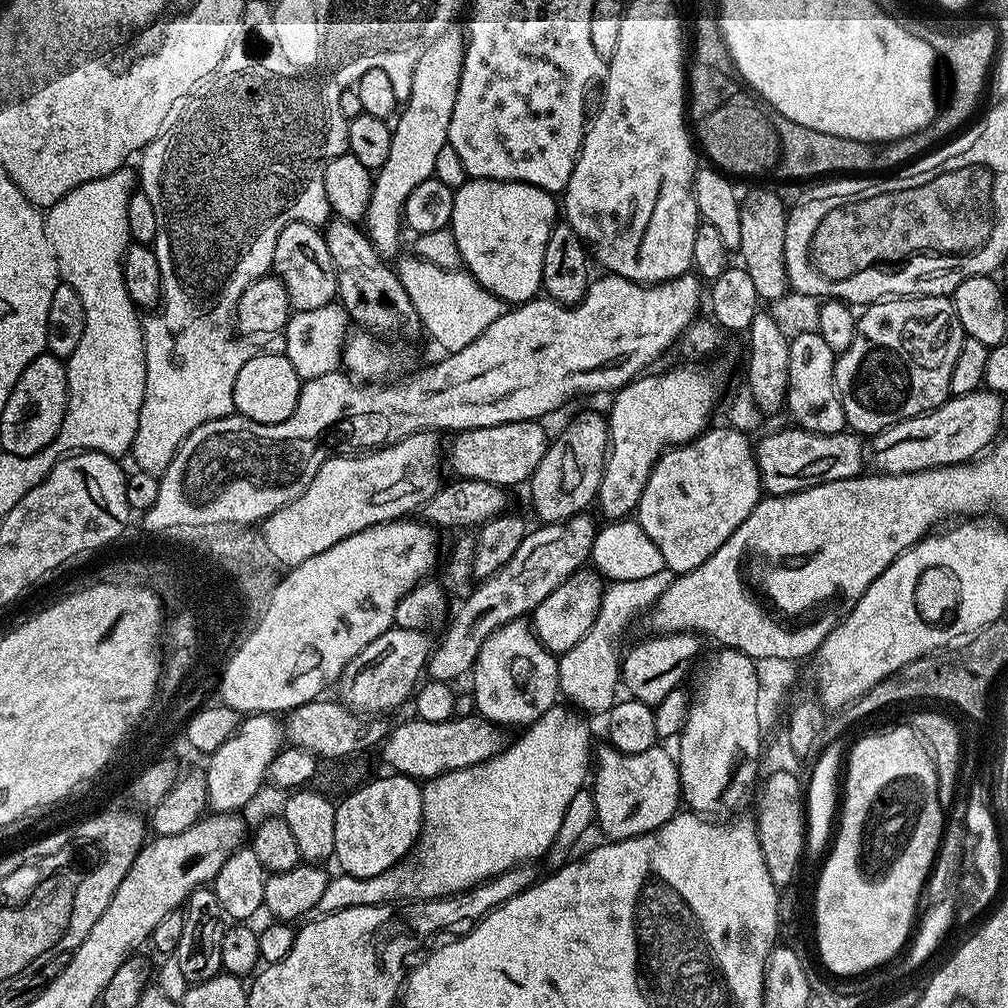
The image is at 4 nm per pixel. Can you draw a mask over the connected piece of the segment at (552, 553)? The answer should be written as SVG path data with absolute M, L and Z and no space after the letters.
M583 512L571 519L533 527L524 536L510 562L490 579L481 581L455 612L440 644L429 657L426 672L434 680L448 683L471 671L486 638L506 622L523 619L591 557L597 523Z

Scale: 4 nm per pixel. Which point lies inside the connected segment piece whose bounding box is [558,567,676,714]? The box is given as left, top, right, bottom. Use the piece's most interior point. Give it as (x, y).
(589, 673)

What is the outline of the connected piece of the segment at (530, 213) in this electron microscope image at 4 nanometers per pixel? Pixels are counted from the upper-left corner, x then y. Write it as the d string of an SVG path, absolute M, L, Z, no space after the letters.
M471 178L461 188L455 189L455 194L450 227L454 239L458 241L458 250L462 250L463 267L505 305L515 306L537 299L542 292L542 262L546 258L546 242L550 242L550 234L558 223L557 197L526 182Z

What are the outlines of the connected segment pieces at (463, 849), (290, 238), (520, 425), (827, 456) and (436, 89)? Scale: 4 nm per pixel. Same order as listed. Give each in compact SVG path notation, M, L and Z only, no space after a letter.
M557 702L533 724L527 725L521 731L524 733L513 744L511 741L497 756L427 781L423 785L424 826L411 859L365 880L343 874L333 875L326 886L326 894L322 894L318 902L316 912L323 914L346 910L350 906L374 906L396 902L401 898L409 901L436 900L439 896L465 892L475 884L511 868L539 861L539 856L541 859L551 848L558 834L558 826L562 826L562 818L566 818L566 810L570 802L574 802L574 794L581 792L590 776L594 743L592 732L583 719L587 720L575 707Z
M290 222L290 226L278 234L272 272L286 286L295 311L318 310L318 306L326 306L337 299L334 258L330 258L330 250L326 250L323 231L315 224Z
M519 420L457 432L451 437L452 445L446 448L447 467L449 464L457 477L490 482L505 490L512 490L515 484L527 485L550 443L550 435L542 425L540 420Z
M789 426L781 432L772 432L754 444L756 465L760 471L760 487L770 496L789 496L795 492L806 490L810 486L818 486L826 482L838 482L846 478L861 475L866 468L866 444L857 433L851 430L835 432L834 434L818 434L807 432L804 428Z
M453 26L443 32L430 44L426 54L418 58L418 66L414 68L414 86L410 86L410 98L399 109L392 130L390 158L386 158L372 182L366 231L372 244L385 258L395 257L401 251L400 228L402 232L404 203L410 190L414 190L418 182L433 179L438 150L448 143L450 114L454 114L454 102L458 99L458 82L462 78L464 61L465 37L458 28Z

